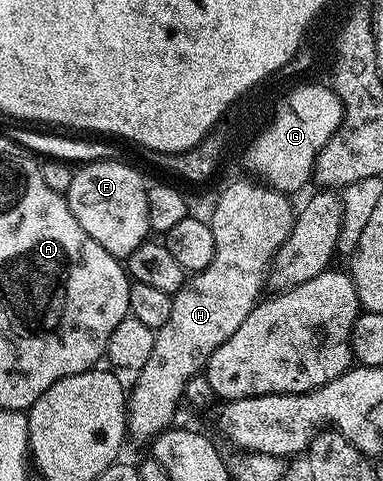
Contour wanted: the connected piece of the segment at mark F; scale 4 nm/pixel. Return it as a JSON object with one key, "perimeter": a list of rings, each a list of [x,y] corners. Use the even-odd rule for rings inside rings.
{"perimeter":[[[99,161],[79,166],[72,177],[72,185],[64,196],[72,209],[76,221],[108,253],[125,257],[141,243],[147,242],[151,234],[148,221],[148,179],[134,167],[119,161]]]}

